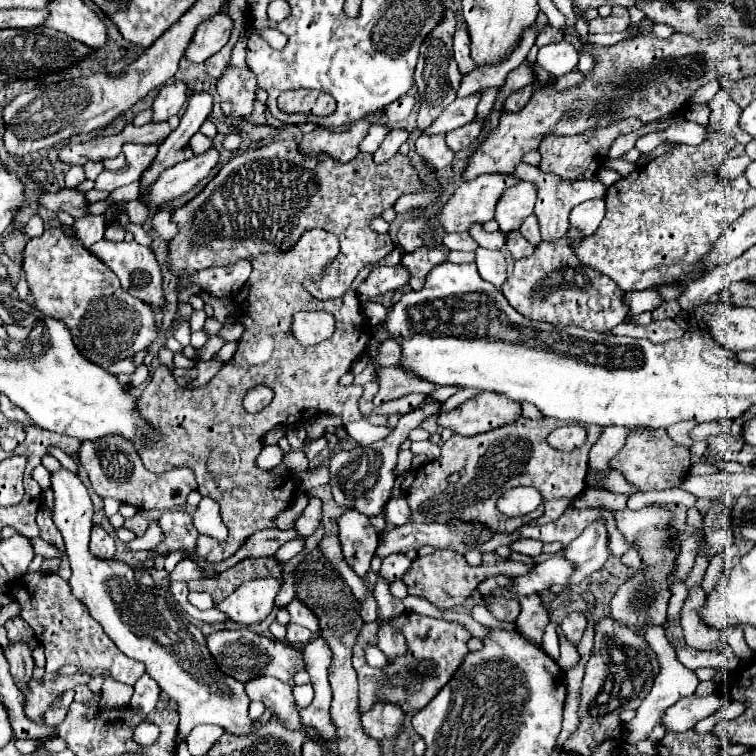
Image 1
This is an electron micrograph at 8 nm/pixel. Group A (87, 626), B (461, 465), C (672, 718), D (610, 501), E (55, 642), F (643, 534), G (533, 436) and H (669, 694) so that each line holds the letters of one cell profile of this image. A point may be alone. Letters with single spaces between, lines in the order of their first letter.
A E
B G
C
D
F
H

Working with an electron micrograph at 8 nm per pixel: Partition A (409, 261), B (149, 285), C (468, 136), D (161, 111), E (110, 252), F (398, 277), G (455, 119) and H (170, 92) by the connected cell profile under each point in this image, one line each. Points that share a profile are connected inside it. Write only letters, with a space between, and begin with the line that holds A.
A
B E
C
D H
F
G

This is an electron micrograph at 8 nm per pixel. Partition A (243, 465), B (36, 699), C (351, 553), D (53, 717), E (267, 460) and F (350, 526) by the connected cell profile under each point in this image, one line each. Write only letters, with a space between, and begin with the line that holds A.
A
B
C F
D
E

